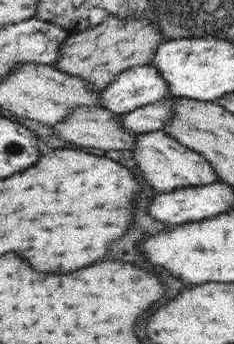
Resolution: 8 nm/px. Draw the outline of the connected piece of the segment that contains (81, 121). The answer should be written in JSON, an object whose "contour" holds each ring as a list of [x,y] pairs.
{"contour":[[[76,106],[70,114],[66,114],[60,122],[52,125],[54,135],[72,143],[72,145],[80,145],[80,147],[95,147],[96,149],[134,149],[134,142],[138,133],[126,131],[120,123],[118,123],[118,114],[108,111],[108,109],[98,106]]]}

